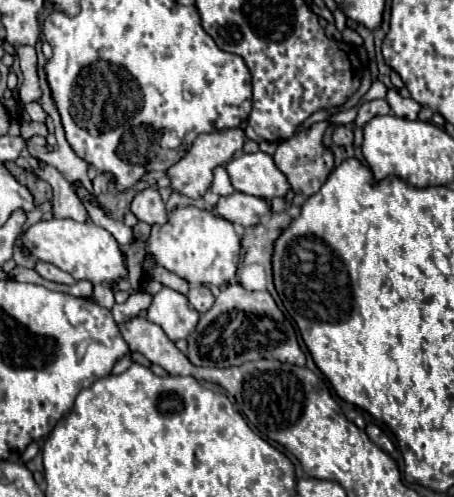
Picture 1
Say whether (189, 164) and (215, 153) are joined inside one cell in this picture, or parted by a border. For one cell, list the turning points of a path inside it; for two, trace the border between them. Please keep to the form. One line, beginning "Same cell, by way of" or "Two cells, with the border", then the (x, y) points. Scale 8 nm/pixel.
Same cell, by way of (204, 165)

